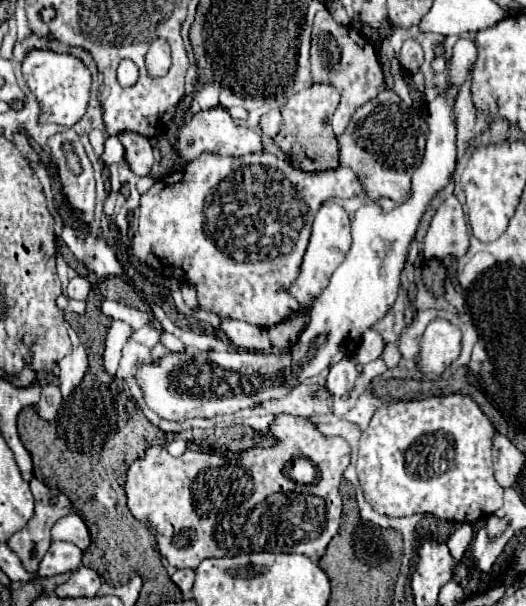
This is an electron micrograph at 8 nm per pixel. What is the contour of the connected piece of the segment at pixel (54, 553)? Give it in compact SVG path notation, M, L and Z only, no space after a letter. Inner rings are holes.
M54 541L52 547L48 549L48 553L44 555L40 569L38 569L38 577L54 577L54 575L62 575L62 573L70 573L76 571L82 563L82 549L78 549L72 543L64 543L64 541Z

